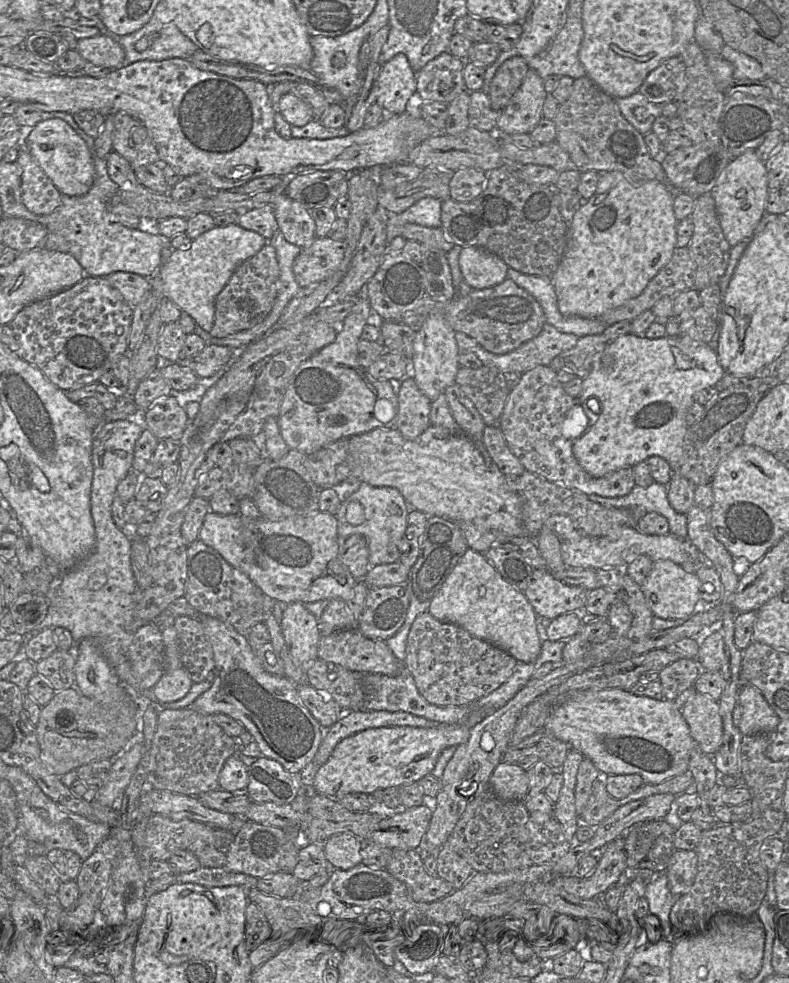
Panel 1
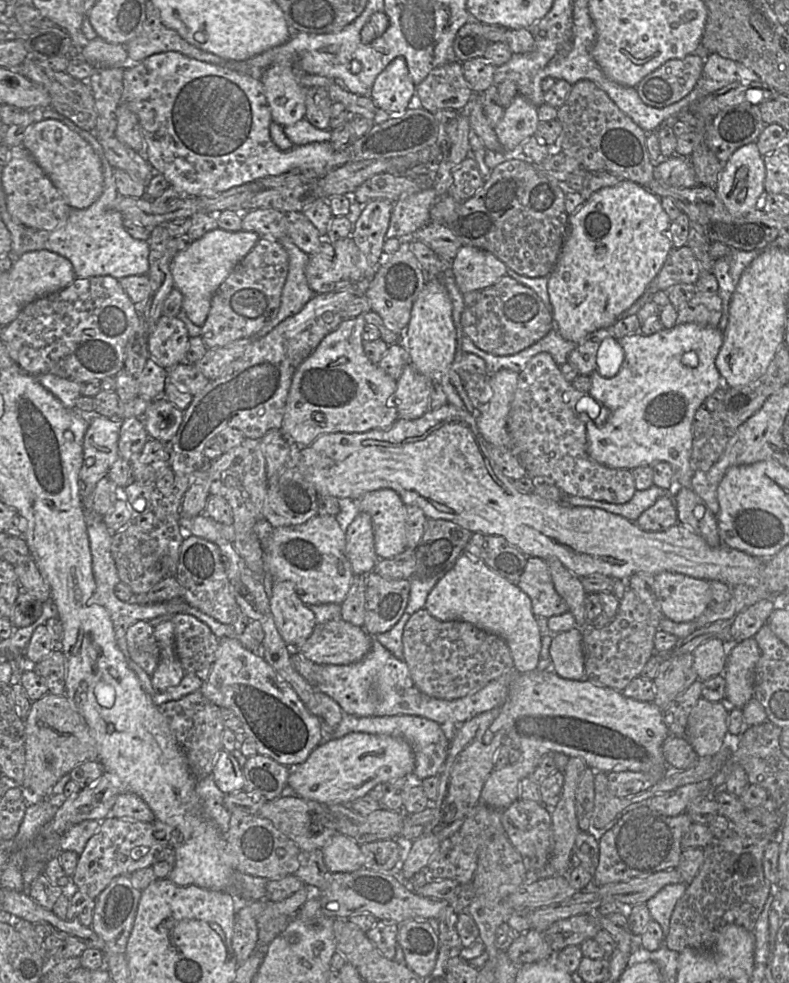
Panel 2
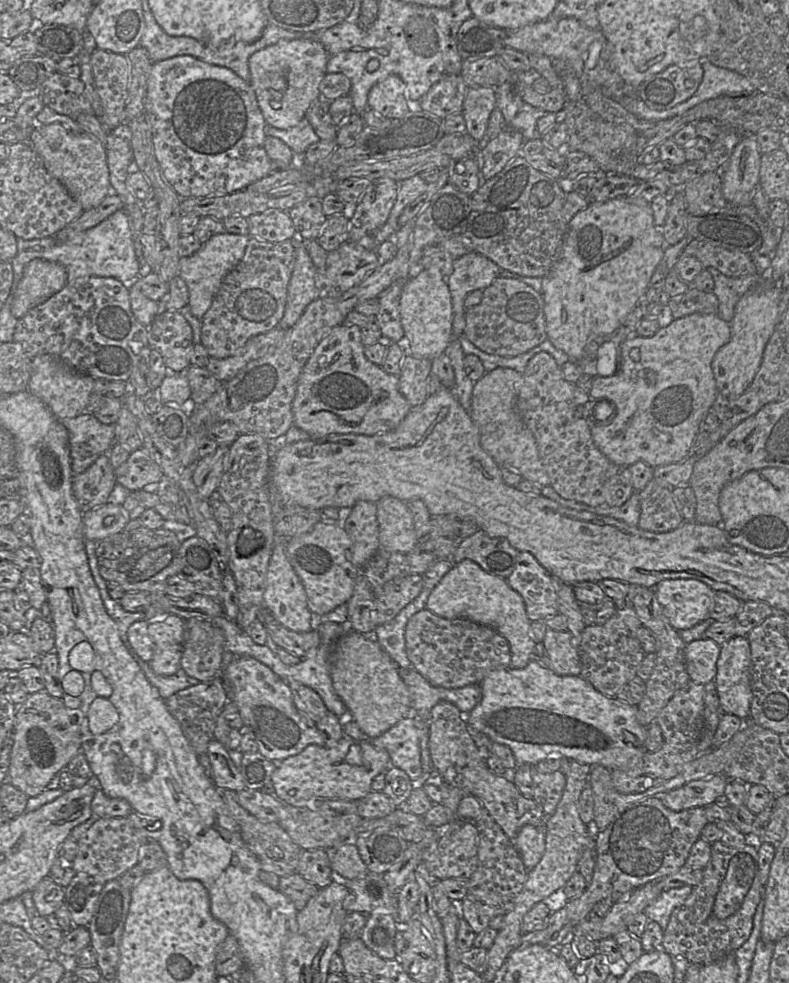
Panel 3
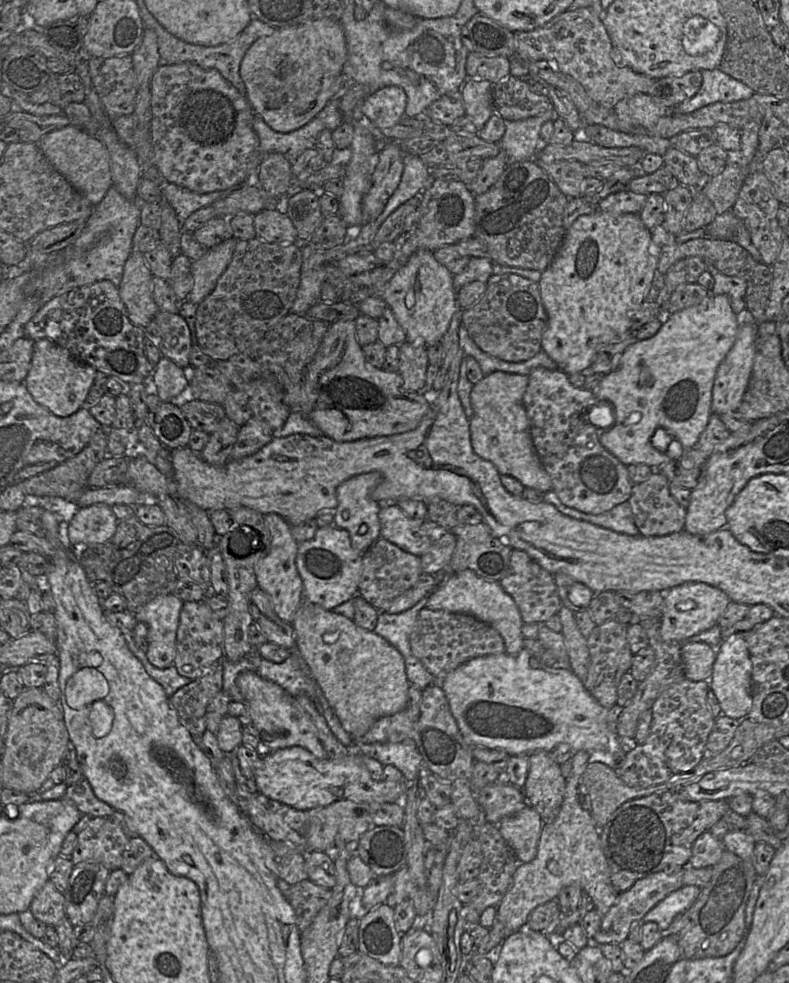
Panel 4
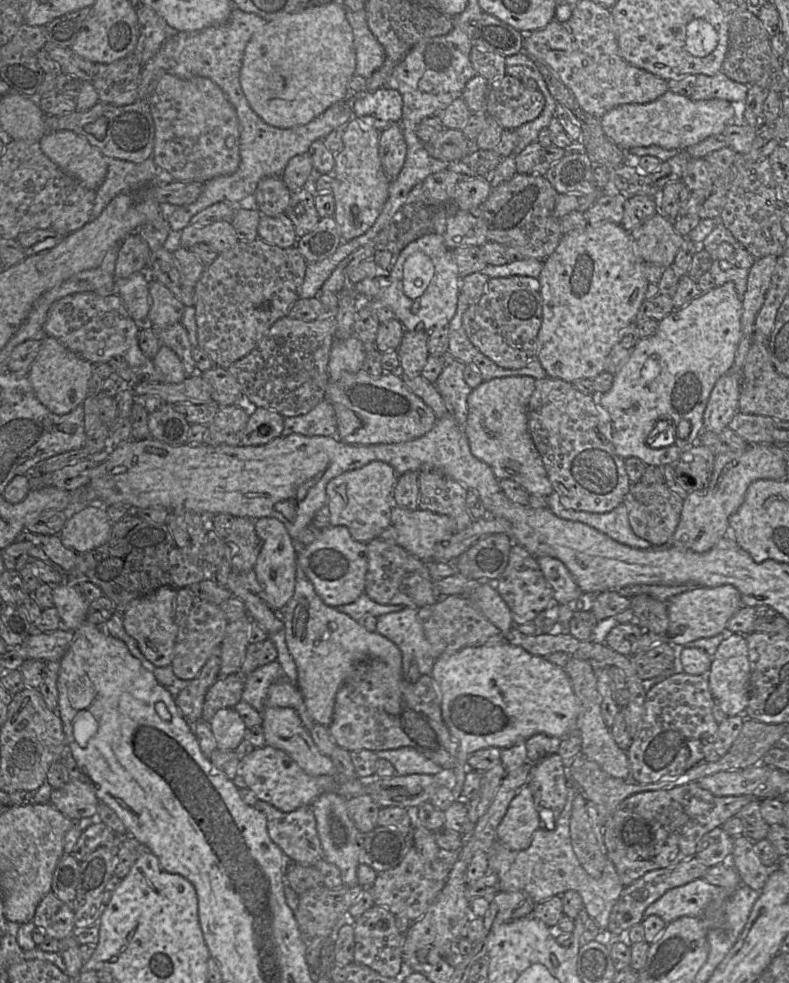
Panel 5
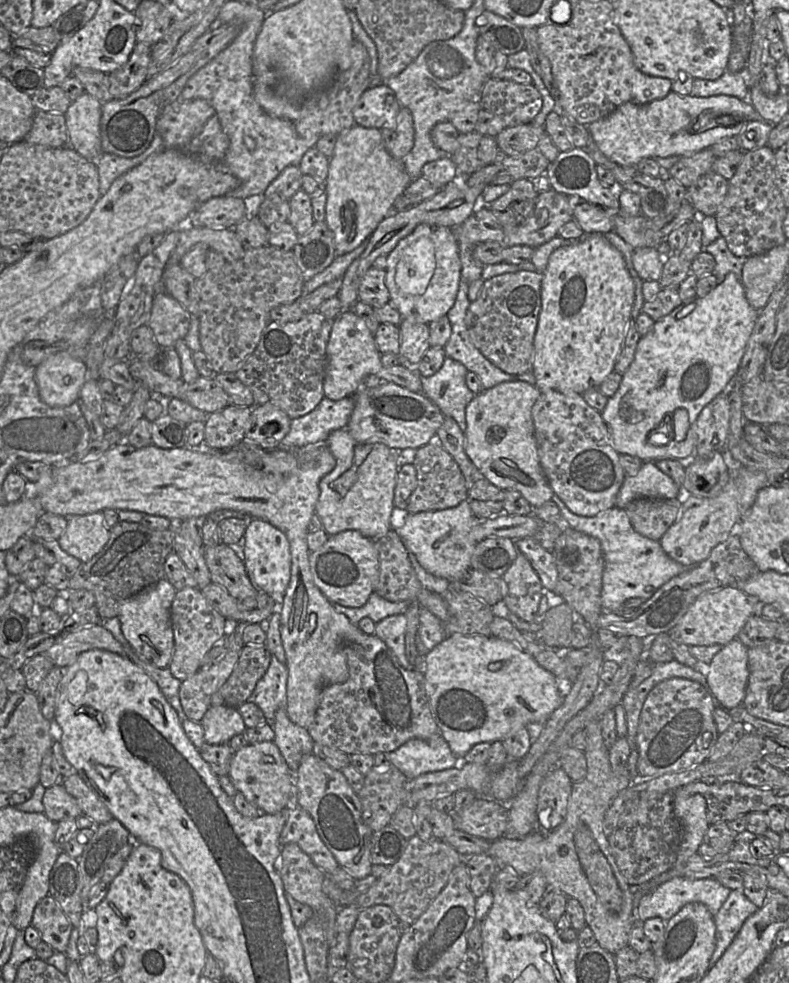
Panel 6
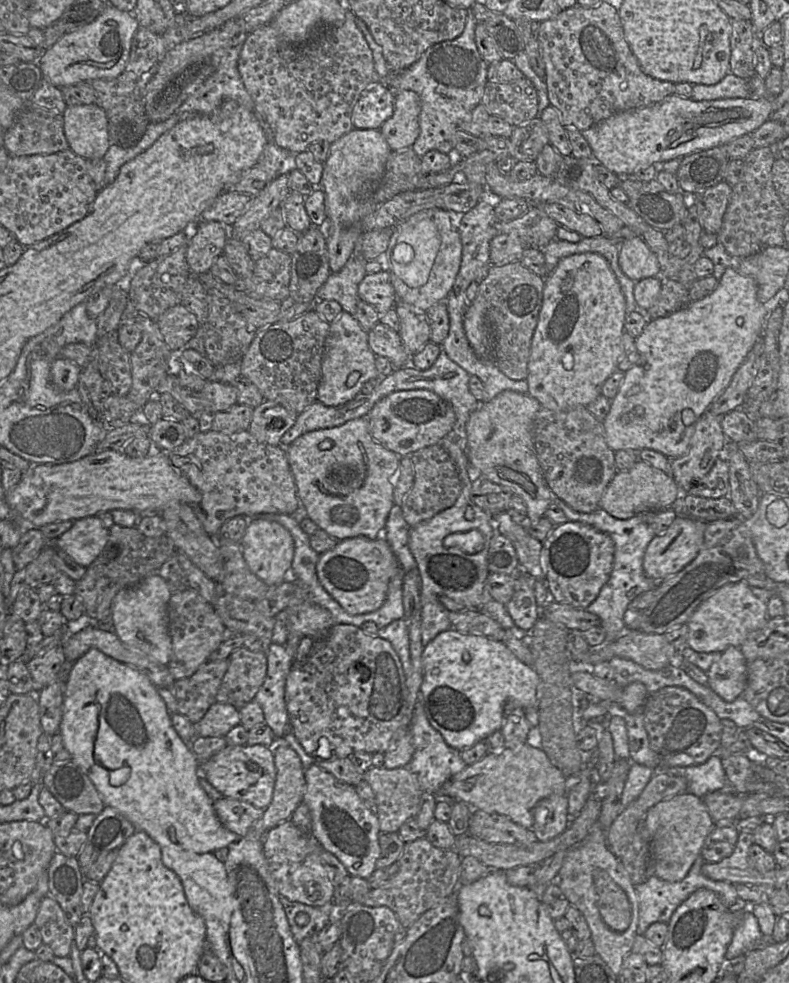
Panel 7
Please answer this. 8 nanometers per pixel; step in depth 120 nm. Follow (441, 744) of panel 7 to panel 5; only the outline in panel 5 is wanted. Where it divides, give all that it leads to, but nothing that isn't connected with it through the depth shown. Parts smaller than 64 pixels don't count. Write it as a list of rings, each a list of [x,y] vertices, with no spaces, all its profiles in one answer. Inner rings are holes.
[[[410,746],[376,752],[378,758],[392,763],[397,775],[436,774],[443,770],[422,753]]]

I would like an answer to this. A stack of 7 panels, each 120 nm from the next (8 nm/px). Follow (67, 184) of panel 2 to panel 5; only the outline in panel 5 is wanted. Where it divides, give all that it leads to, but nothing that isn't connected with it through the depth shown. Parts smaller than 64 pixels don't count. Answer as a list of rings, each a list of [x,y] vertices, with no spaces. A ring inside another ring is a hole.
[[[70,130],[46,133],[40,140],[43,153],[85,187],[97,190],[105,180],[108,158],[89,141]]]

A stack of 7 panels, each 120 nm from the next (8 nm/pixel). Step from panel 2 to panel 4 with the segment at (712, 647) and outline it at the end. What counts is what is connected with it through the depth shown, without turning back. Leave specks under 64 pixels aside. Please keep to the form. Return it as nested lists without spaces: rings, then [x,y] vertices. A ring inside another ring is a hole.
[[[704,642],[682,643],[684,677],[691,681],[709,681],[716,659],[716,650]]]

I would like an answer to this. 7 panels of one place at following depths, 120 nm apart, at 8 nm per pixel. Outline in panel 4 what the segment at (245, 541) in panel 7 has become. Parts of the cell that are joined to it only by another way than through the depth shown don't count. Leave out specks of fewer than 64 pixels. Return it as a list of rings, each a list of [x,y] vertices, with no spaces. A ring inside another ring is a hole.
[[[270,513],[264,518],[270,531],[271,546],[269,553],[256,563],[255,575],[258,586],[269,595],[277,615],[292,624],[304,601],[304,584],[296,565],[299,543],[291,534],[291,525],[282,516]]]

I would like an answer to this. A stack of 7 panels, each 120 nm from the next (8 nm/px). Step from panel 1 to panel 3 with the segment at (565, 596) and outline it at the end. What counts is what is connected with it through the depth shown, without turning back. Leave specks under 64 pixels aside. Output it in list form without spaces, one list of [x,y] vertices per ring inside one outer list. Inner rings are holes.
[[[519,552],[515,568],[506,581],[523,598],[531,622],[545,621],[559,613],[555,578],[530,552]]]

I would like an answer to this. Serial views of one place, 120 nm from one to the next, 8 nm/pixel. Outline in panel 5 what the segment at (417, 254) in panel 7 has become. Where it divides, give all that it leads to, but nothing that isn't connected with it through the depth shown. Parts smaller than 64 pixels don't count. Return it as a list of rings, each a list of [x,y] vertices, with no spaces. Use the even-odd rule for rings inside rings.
[[[423,252],[411,254],[403,266],[404,294],[410,299],[420,297],[434,276],[434,265]]]

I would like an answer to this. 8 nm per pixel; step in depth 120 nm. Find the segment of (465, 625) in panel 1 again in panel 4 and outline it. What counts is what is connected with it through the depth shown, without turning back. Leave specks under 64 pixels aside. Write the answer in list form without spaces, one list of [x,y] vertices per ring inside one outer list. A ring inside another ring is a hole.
[[[472,570],[453,572],[428,597],[426,607],[451,613],[469,614],[491,625],[504,639],[506,653],[517,655],[524,648],[522,626],[524,622],[520,611],[499,582],[479,577]]]

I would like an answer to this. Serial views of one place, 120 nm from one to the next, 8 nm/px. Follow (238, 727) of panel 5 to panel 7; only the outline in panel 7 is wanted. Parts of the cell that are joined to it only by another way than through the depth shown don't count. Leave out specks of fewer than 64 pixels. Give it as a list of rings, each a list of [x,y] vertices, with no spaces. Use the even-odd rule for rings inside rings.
[[[216,701],[196,725],[197,736],[225,737],[240,724],[239,709],[227,703]]]

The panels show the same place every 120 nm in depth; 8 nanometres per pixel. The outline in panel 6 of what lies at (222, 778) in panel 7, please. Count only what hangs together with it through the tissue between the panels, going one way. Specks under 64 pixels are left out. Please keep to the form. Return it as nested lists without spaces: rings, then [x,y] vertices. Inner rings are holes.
[[[274,741],[248,744],[234,752],[228,777],[237,792],[242,793],[261,813],[284,811],[295,801],[295,775]]]

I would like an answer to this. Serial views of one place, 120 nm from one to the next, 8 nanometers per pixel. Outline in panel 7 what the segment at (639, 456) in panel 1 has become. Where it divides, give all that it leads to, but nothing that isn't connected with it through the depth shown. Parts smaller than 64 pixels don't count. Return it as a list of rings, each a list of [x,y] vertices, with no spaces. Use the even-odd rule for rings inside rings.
[[[727,268],[710,295],[698,301],[690,301],[667,317],[648,319],[635,342],[638,363],[625,372],[624,380],[617,395],[611,400],[610,411],[603,421],[607,445],[614,452],[631,450],[638,453],[642,449],[652,449],[669,459],[685,455],[695,424],[683,423],[683,410],[691,409],[699,420],[713,400],[727,388],[756,341],[763,338],[769,306],[759,301],[757,284],[753,278],[743,275],[739,270]]]

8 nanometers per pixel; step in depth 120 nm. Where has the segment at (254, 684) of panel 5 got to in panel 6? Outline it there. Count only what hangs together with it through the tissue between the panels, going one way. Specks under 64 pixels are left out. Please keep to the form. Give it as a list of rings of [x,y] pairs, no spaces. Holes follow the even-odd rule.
[[[272,654],[270,665],[257,682],[248,701],[255,703],[264,713],[266,722],[273,723],[275,713],[287,706],[288,668]]]

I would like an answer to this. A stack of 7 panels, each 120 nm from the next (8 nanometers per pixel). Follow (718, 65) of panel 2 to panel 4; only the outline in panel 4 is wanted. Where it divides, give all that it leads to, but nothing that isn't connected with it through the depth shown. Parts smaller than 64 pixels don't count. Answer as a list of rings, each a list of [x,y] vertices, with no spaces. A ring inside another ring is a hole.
[[[719,68],[701,70],[702,85],[690,99],[668,110],[670,115],[682,115],[716,102],[734,102],[749,99],[754,91],[743,82],[722,72]]]

